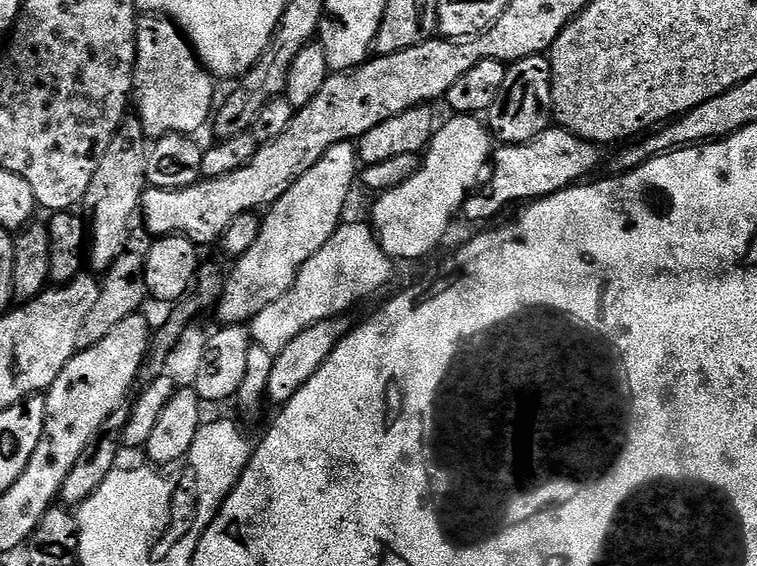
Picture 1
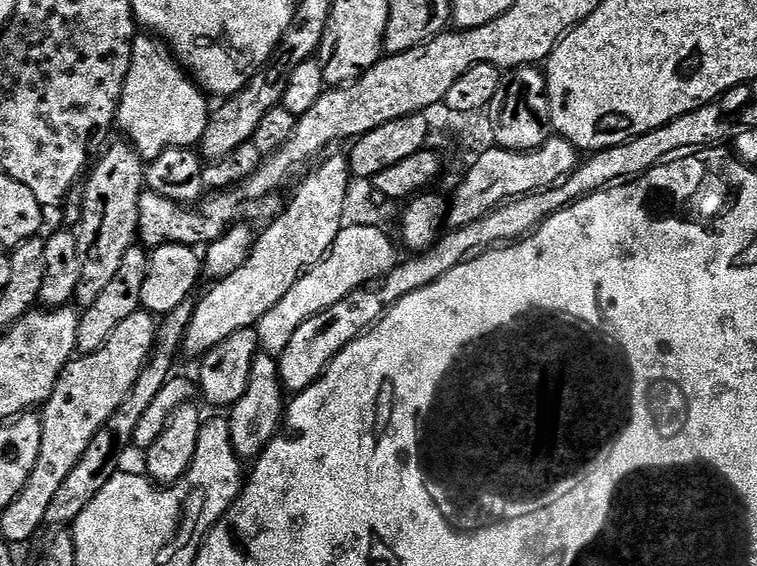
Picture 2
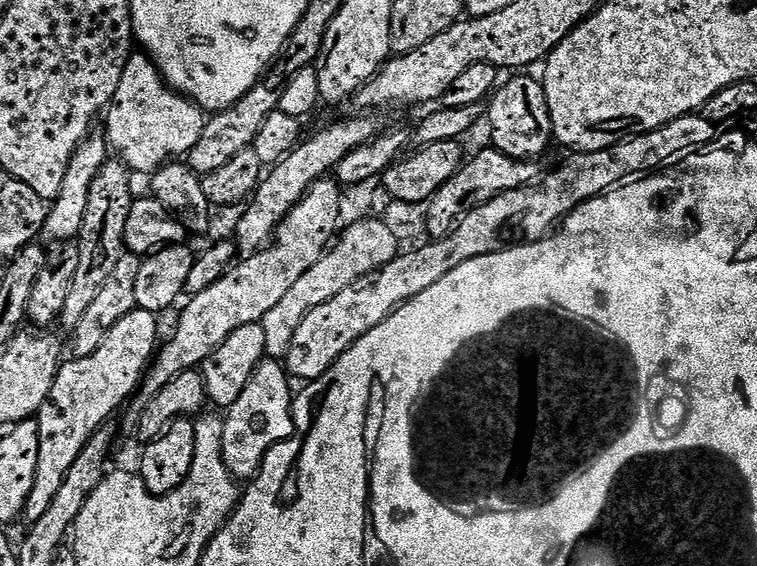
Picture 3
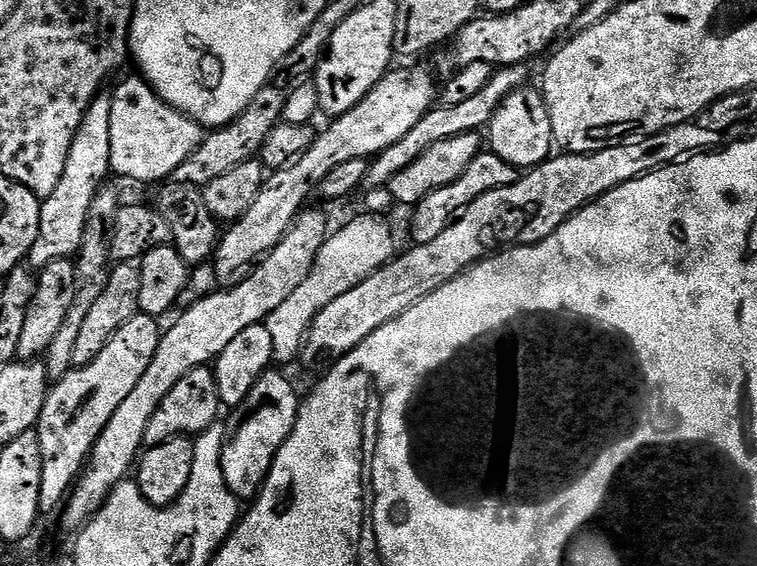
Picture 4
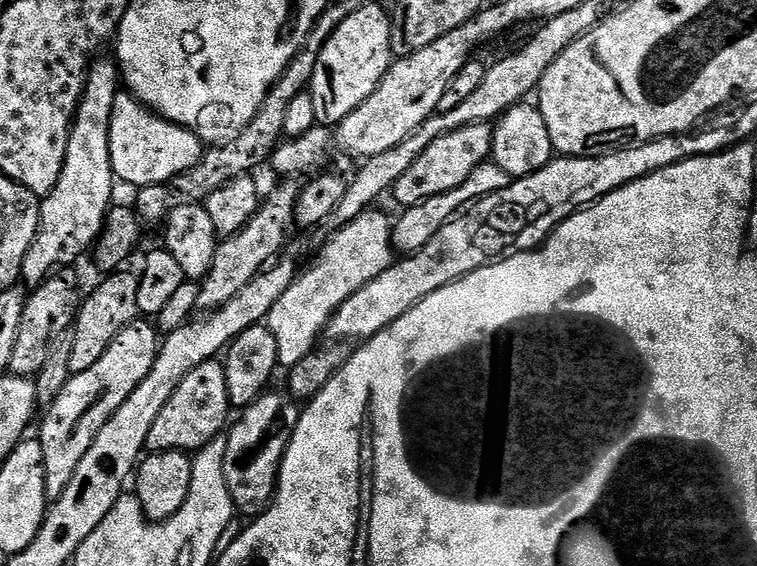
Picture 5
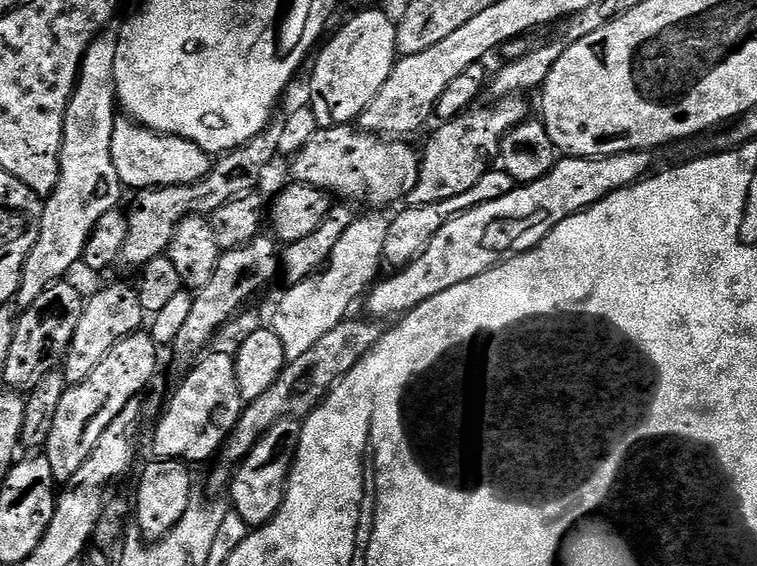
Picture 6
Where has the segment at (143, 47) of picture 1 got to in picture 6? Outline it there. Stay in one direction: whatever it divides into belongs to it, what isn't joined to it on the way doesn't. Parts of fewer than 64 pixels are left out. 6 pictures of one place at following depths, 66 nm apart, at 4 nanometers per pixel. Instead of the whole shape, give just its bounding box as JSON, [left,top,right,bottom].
[110,118,214,190]

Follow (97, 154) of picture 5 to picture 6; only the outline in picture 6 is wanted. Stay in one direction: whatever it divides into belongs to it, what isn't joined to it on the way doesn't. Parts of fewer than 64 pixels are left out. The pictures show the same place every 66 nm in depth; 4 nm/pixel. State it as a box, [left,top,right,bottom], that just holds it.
[14,27,122,309]

